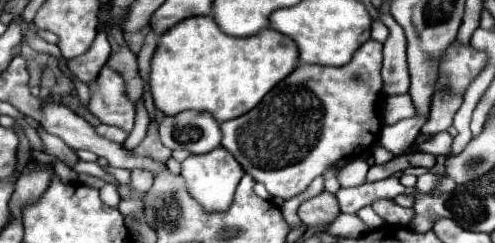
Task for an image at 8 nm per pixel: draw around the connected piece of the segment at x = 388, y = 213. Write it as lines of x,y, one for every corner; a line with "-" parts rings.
379,200
372,204
373,210
387,223
408,226
414,218
413,208
403,208
393,200

